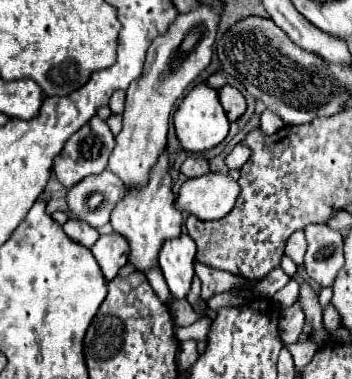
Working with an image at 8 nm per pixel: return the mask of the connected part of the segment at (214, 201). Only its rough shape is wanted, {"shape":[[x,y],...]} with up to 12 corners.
{"shape":[[229,175],[187,179],[177,209],[203,221],[225,217],[239,197]]}

